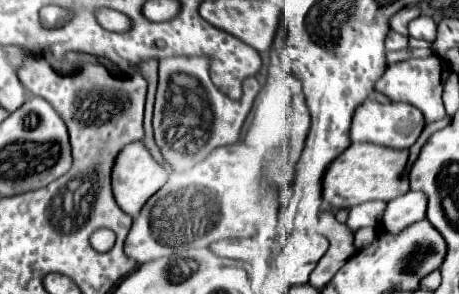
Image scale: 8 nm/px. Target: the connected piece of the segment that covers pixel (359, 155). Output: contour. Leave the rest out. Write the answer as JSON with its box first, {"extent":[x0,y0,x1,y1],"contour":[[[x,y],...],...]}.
{"extent":[321,144,409,210],"contour":[[[351,144],[325,170],[321,180],[321,198],[335,210],[353,208],[369,200],[393,200],[409,192],[409,180],[403,176],[407,166],[407,150],[391,150],[375,144]]]}

